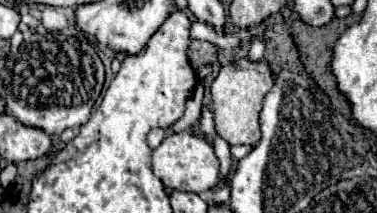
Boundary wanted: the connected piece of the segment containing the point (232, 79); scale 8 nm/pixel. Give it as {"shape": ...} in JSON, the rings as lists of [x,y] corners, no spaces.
{"shape":[[[242,57],[232,61],[230,65],[224,65],[212,83],[212,109],[216,133],[230,145],[256,145],[260,141],[260,107],[264,103],[264,95],[272,89],[272,85],[274,73],[268,61],[250,61]]]}

